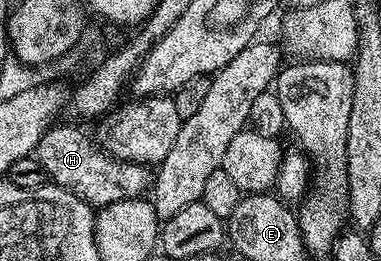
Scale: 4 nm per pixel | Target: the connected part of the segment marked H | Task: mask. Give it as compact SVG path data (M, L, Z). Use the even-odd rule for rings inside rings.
M53 125L36 149L37 163L53 183L76 193L93 208L139 199L151 189L154 174L147 165L118 160L96 144L94 146L78 127L60 125Z

